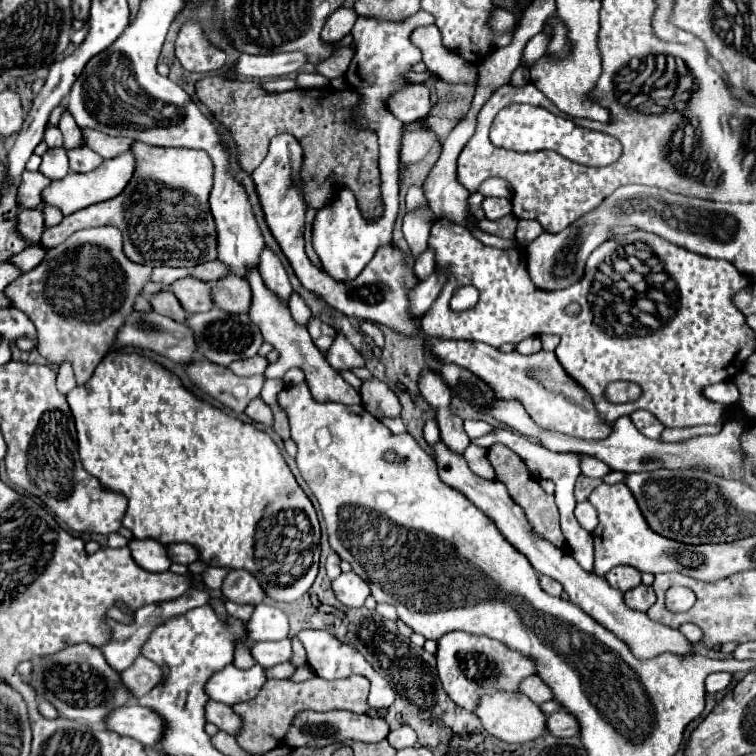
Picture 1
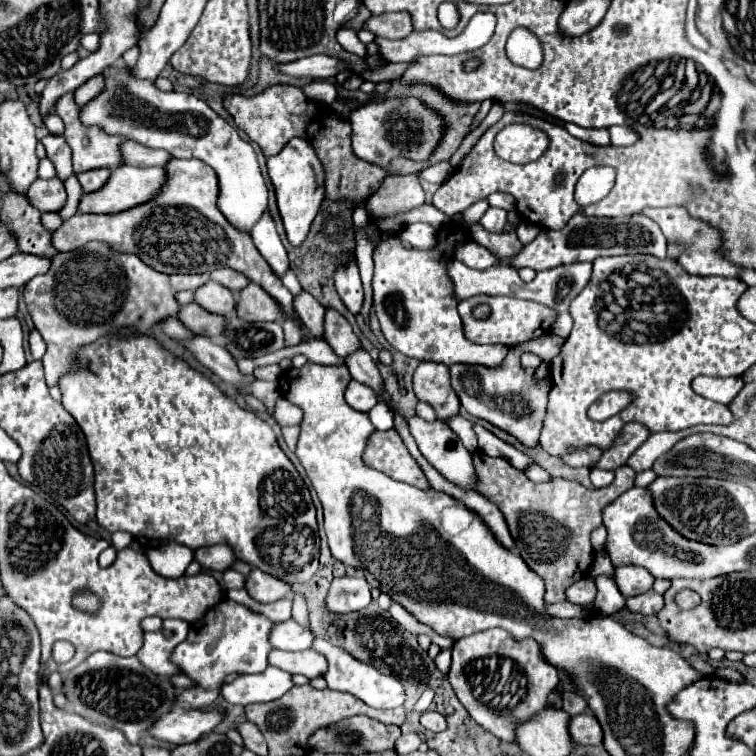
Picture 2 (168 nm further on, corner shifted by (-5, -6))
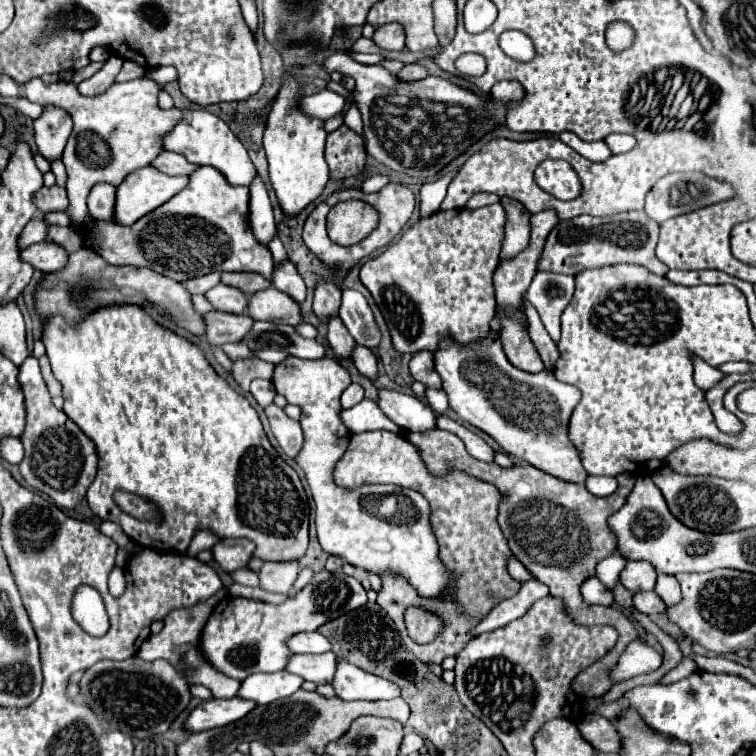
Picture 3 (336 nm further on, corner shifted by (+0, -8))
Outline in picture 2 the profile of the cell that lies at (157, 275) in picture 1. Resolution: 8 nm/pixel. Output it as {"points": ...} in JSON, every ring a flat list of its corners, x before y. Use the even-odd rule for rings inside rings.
{"points":[[170,275,170,283,174,291,184,291,184,289,198,289,204,283,210,281,210,275]]}

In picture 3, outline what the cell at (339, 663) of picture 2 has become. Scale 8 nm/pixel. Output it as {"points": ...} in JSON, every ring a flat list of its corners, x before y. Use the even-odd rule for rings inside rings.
{"points":[[339,659,335,679,331,681,335,695,345,701,365,699,365,701,383,701,383,699,397,699,399,687,379,675,367,673,353,663]]}

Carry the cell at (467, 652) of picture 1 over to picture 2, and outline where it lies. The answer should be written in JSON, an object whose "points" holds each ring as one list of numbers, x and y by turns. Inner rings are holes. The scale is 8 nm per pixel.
{"points":[[496,627,454,643,448,679,476,723,502,741,516,743,516,727,546,707,548,695,558,685,558,671,538,659,538,643,534,639,514,639,508,631]]}

